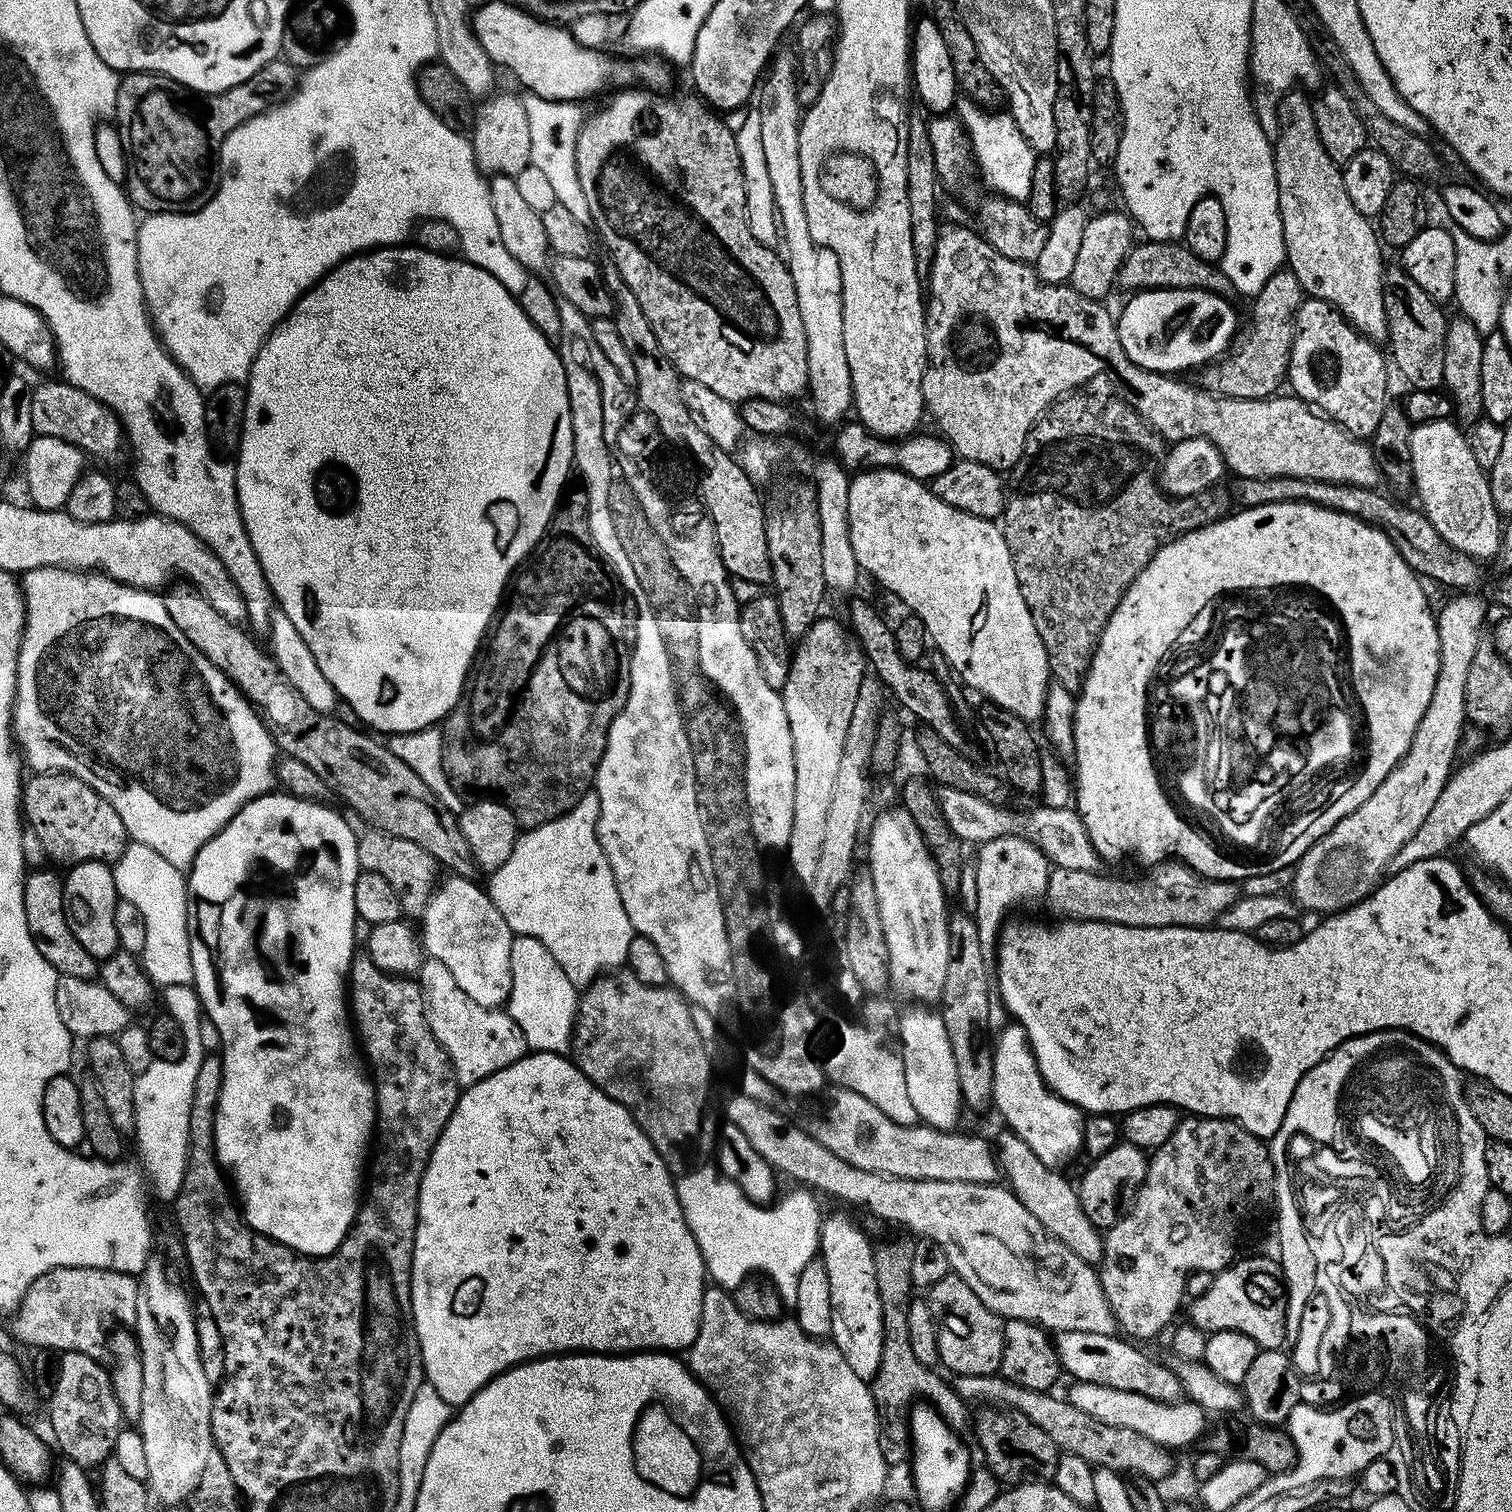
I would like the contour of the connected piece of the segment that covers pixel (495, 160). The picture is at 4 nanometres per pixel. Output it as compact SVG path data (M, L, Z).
M504 92L501 96L492 94L475 109L475 120L470 127L472 153L480 171L492 176L516 177L531 164L530 129L526 118L526 106L518 95Z

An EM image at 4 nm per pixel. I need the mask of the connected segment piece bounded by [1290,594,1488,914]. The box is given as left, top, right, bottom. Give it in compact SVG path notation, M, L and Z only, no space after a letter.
M1476 594L1453 595L1456 597L1441 610L1440 616L1438 612L1435 617L1440 643L1438 678L1434 682L1434 694L1430 694L1430 706L1426 706L1424 717L1418 722L1418 730L1414 730L1410 748L1394 766L1394 770L1386 774L1382 786L1378 786L1378 790L1374 790L1374 794L1370 794L1370 798L1366 798L1366 802L1362 802L1358 810L1346 814L1342 822L1338 822L1326 834L1322 834L1322 838L1318 838L1318 842L1314 842L1314 846L1306 849L1304 855L1296 861L1290 892L1301 909L1309 908L1312 912L1320 912L1319 914L1342 912L1351 904L1357 904L1359 900L1370 896L1373 888L1381 883L1391 859L1406 842L1410 841L1434 807L1434 802L1438 802L1438 794L1442 794L1457 763L1456 751L1459 753L1462 748L1462 735L1466 730L1467 670L1470 668L1475 650L1482 644L1480 631L1484 628L1484 615L1488 612L1483 598L1472 595Z

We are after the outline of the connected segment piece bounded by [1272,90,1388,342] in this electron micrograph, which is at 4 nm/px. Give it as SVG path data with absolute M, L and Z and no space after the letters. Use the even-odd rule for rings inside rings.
M1292 90L1280 97L1278 101L1278 115L1280 117L1280 132L1274 137L1274 170L1276 171L1276 181L1278 182L1278 206L1280 207L1280 217L1282 218L1282 230L1284 231L1284 251L1286 253L1286 264L1293 274L1297 276L1300 287L1309 297L1317 300L1325 300L1327 304L1332 304L1342 315L1348 319L1349 324L1357 332L1368 337L1373 342L1383 341L1388 334L1386 305L1386 272L1384 276L1384 256L1380 253L1382 240L1374 227L1373 221L1369 217L1358 214L1354 207L1354 202L1350 202L1350 194L1346 194L1346 182L1341 165L1335 164L1326 154L1326 146L1322 146L1322 138L1318 138L1318 126L1314 126L1314 114L1309 97L1304 97L1300 90Z

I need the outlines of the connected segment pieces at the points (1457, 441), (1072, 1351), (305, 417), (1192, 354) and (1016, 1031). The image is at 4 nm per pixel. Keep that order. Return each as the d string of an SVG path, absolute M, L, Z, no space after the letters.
M1451 419L1431 420L1411 429L1408 446L1414 488L1420 491L1422 511L1438 534L1452 548L1486 562L1500 551L1502 513L1496 508L1485 469L1478 466L1471 443L1459 430Z
M1079 1330L1057 1332L1054 1336L1056 1353L1060 1367L1072 1375L1073 1381L1096 1383L1113 1387L1116 1391L1132 1391L1134 1394L1146 1395L1147 1398L1179 1401L1182 1387L1179 1378L1171 1367L1159 1364L1152 1356L1143 1352L1143 1347L1121 1338L1119 1335L1082 1333Z
M385 246L348 257L344 263L336 265L331 272L327 273L323 280L313 284L292 305L283 321L272 329L272 333L258 350L256 361L252 364L252 371L248 374L244 397L244 423L238 441L240 457L234 460L236 503L240 506L240 517L244 520L244 528L248 532L252 549L256 551L264 577L268 580L275 603L277 605L280 603L279 611L286 618L290 618L290 622L294 622L294 630L298 630L298 634L302 634L302 642L310 646L310 654L314 654L314 662L318 662L322 674L326 674L330 686L334 686L337 697L345 705L351 706L354 714L358 714L361 725L369 729L377 728L377 730L372 730L377 733L384 732L383 734L417 732L423 728L439 725L458 703L460 693L466 687L468 669L472 667L476 653L497 613L492 604L496 604L497 596L506 592L510 577L532 555L533 548L539 544L545 532L548 531L548 525L557 515L558 505L561 503L560 491L563 490L564 483L568 480L568 471L572 472L574 468L572 407L568 401L568 383L560 361L560 353L554 347L553 341L547 340L534 326L534 322L526 318L519 299L513 293L512 296L508 293L508 288L504 285L507 283L501 277L490 274L463 258L452 260L456 258L448 254L427 252L419 246L408 247Z
M1149 288L1137 291L1133 296L1136 297L1118 316L1116 329L1126 358L1147 372L1180 374L1183 368L1196 368L1199 364L1207 366L1225 355L1238 329L1236 312L1228 305L1229 301L1206 289Z
M1015 1022L1008 1023L999 1033L997 1033L997 1036L995 1037L996 1044L995 1046L992 1046L992 1062L993 1062L993 1088L992 1088L992 1104L993 1107L997 1108L997 1110L1000 1112L1001 1116L1004 1118L1005 1124L1007 1126L1007 1129L1009 1131L1012 1131L1018 1137L1030 1147L1030 1150L1038 1156L1039 1160L1041 1160L1042 1163L1046 1166L1050 1166L1053 1168L1059 1167L1060 1163L1062 1163L1067 1157L1072 1158L1074 1157L1078 1150L1079 1152L1083 1149L1083 1143L1084 1143L1084 1124L1085 1124L1085 1115L1083 1114L1083 1111L1076 1107L1075 1104L1066 1102L1062 1097L1057 1095L1048 1085L1045 1083L1044 1079L1041 1076L1041 1072L1037 1068L1037 1062L1036 1059L1033 1056L1032 1048L1028 1045L1028 1036L1025 1033L1025 1030L1023 1027L1021 1027L1020 1024L1017 1024Z

